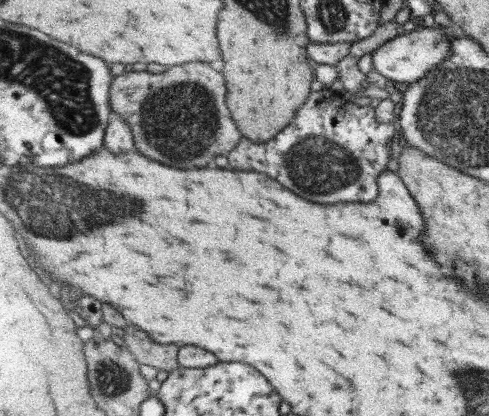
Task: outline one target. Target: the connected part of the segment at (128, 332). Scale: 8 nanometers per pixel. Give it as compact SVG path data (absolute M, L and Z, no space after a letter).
M137 325L125 327L124 331L125 344L141 364L150 365L157 370L161 369L169 373L180 367L177 345L155 343L149 335L147 335L147 339L141 339L141 333L139 333L141 329Z

